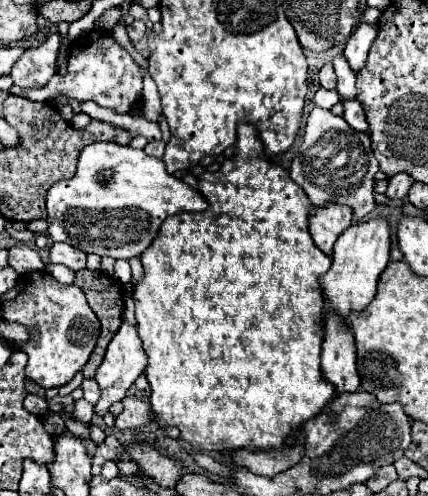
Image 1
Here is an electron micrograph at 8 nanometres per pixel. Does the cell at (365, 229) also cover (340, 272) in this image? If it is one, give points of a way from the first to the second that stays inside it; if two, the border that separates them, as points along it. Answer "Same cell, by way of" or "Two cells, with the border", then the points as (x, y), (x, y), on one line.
Same cell, by way of (358, 253)

